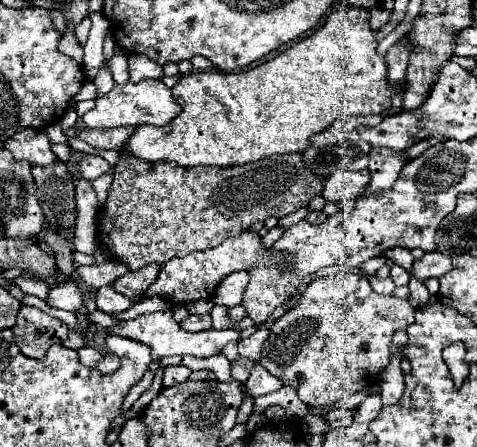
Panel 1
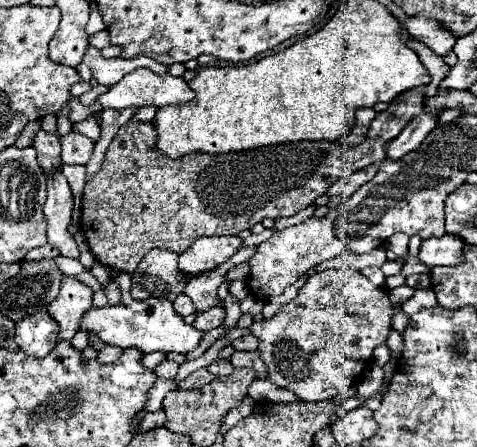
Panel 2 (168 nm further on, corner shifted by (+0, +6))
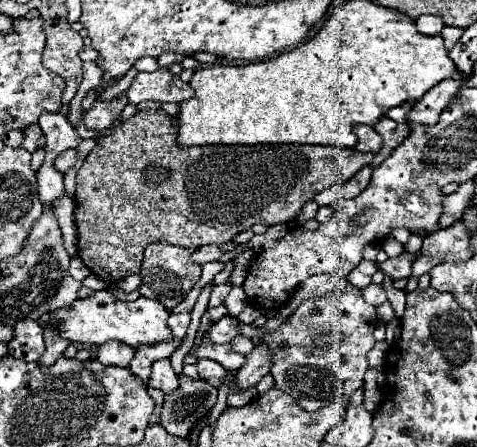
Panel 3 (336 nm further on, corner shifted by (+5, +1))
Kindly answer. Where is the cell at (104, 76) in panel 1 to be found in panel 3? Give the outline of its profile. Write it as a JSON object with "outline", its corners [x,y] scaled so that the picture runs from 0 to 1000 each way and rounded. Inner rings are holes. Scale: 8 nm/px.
{"outline":[[[143,333],[143,338],[126,342],[126,347],[117,351],[117,360],[113,360],[113,369],[117,369],[117,378],[122,378],[126,387],[143,383],[155,365],[159,365],[159,338],[155,338],[155,333]]]}

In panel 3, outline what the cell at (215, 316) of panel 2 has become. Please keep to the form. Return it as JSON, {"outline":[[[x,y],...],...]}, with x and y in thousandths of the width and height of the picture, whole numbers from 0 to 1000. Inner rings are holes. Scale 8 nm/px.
{"outline":[[[470,709],[440,736],[440,758],[453,767],[482,767],[499,745],[499,714]]]}

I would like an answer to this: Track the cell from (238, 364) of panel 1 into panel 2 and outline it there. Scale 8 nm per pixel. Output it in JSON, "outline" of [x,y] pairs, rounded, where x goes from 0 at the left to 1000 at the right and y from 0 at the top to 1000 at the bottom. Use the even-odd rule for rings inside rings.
{"outline":[[[459,801],[434,828],[442,828],[442,837],[451,837],[451,841],[476,841],[476,837],[484,837],[493,828],[493,819],[484,814],[480,801]]]}

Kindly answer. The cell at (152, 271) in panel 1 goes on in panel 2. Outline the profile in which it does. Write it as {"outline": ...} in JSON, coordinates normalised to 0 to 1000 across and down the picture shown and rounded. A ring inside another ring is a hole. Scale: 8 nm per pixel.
{"outline":[[[317,559],[304,568],[275,613],[275,662],[283,671],[308,671],[317,662],[367,671],[396,631],[396,617],[371,600],[371,577],[367,564],[350,559]]]}

